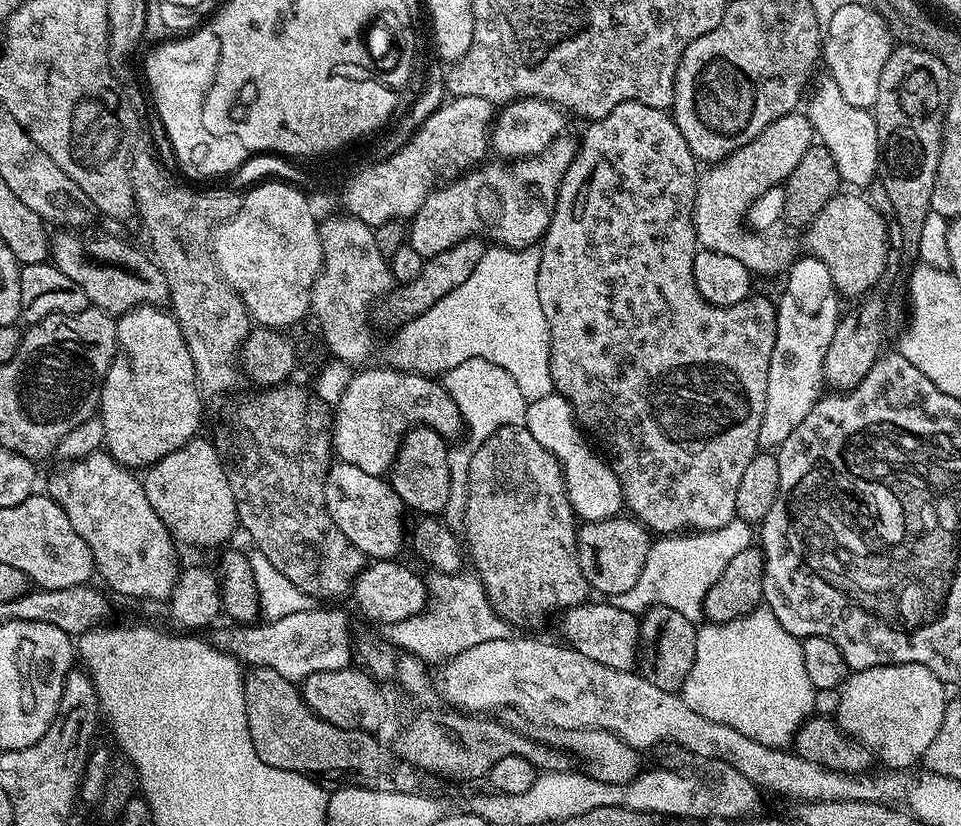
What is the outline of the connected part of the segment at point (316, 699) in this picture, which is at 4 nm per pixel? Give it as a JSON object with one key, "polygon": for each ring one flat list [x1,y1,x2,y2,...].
{"polygon":[[356,666,342,670,322,670,318,674,310,674,310,678,302,681,302,695,306,706,310,706,310,710,318,714,318,718,346,730,370,733,375,733,376,728,382,727,388,716,388,700,380,688,383,687,375,677]]}

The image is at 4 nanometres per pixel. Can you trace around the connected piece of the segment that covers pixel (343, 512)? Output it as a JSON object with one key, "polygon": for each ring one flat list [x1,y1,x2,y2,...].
{"polygon":[[336,462,329,467,324,479,324,501,334,526,346,534,346,538,365,558,395,560,406,548,406,528,404,515,406,509,402,498,392,489,391,483,384,476,366,474,358,466]]}

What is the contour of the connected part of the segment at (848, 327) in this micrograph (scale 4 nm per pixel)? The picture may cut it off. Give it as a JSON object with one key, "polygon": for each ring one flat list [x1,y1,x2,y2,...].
{"polygon":[[868,294,863,297,852,309,845,311,838,322,838,330,834,330,834,339,826,350,826,362,824,363,824,378,829,389,838,392,848,392,874,366,874,362,882,355,880,347,884,344,885,321,885,297,883,295]]}

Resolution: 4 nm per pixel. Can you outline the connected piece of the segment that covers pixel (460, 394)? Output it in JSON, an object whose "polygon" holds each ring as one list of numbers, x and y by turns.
{"polygon":[[470,358,466,362,462,362,462,366,454,366,449,372,444,373,442,383,450,394,450,398,454,398,454,402,462,414,466,437,468,436,465,444,456,442,449,447,450,498,442,513,442,519,449,528,460,530,463,529,466,518,470,462,476,453,476,447,486,438,490,438,490,434,494,434,499,428,515,428,523,425,529,401,524,399,522,390,518,390,518,382,514,382,514,378,510,378,510,374,506,374,506,370,486,362,482,358]]}

